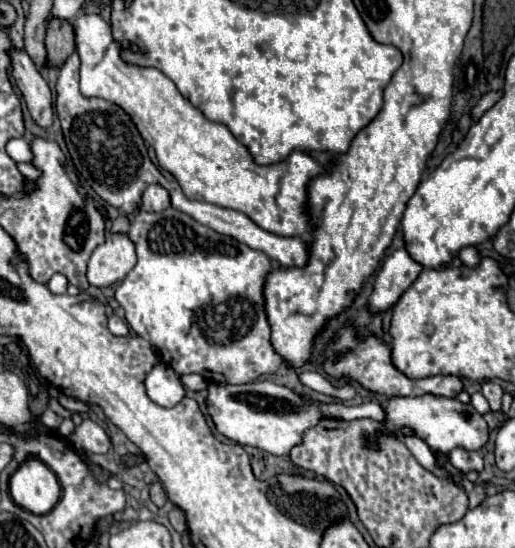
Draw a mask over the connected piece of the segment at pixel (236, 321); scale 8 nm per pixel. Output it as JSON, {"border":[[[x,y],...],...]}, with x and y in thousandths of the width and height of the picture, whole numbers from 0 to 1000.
{"border":[[[342,380],[315,387],[268,383],[249,434],[264,449],[268,478],[229,518],[225,547],[245,566],[252,599],[283,617],[342,682],[388,682],[404,697],[478,701],[544,672],[548,653],[524,628],[524,595],[513,569],[509,526],[528,485],[513,460],[497,460],[447,431],[423,427]]]}

